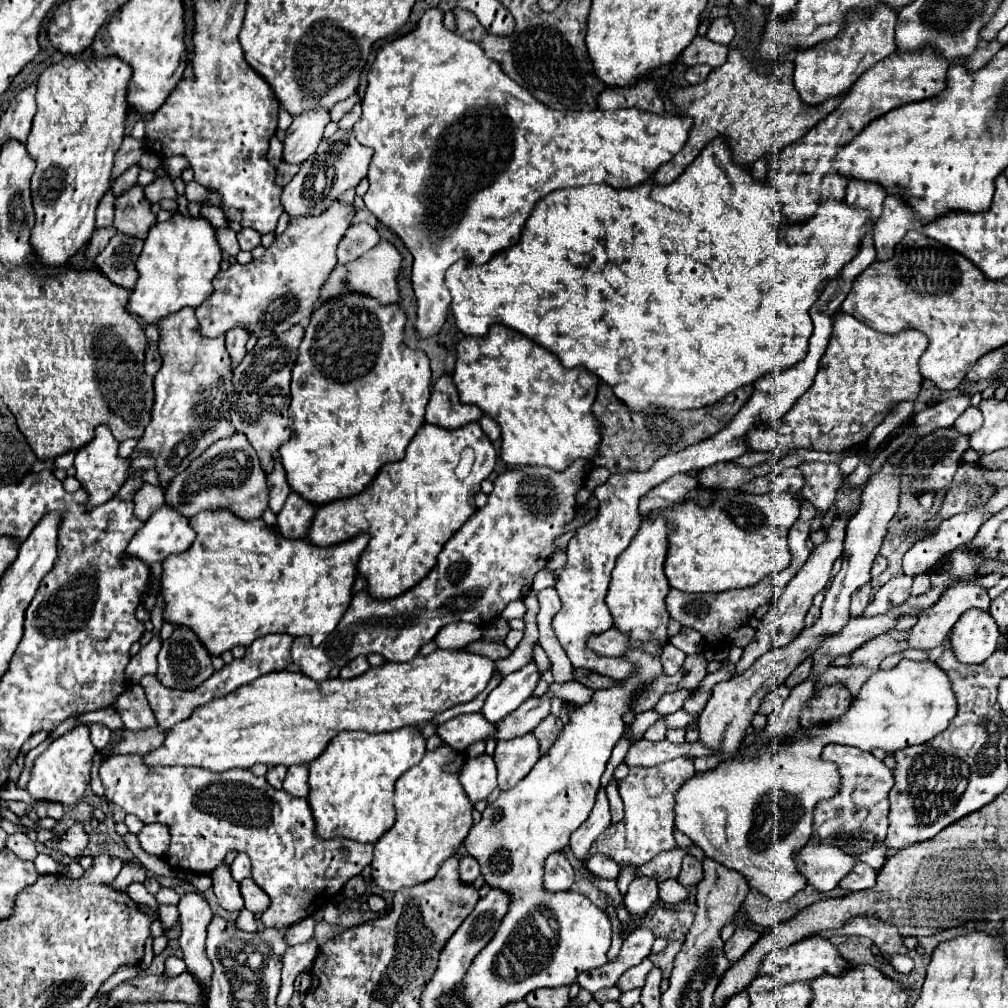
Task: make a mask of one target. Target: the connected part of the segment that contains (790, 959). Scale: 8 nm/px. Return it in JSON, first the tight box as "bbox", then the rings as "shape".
{"bbox":[762,936,846,982],"shape":[[[808,936],[788,948],[774,950],[764,956],[762,960],[762,972],[770,974],[778,982],[802,982],[802,980],[814,980],[822,974],[840,974],[846,970],[846,960],[838,954],[838,950],[832,946],[830,940],[824,940],[820,936]]]}

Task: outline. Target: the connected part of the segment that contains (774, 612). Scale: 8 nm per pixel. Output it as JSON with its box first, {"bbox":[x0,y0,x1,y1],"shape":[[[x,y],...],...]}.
{"bbox":[736,512,852,674],"shape":[[[844,512],[844,514],[836,516],[836,518],[832,518],[832,522],[824,528],[826,540],[812,550],[808,562],[800,568],[800,572],[798,572],[798,574],[790,580],[790,584],[782,590],[780,598],[776,598],[776,600],[772,602],[770,612],[764,616],[762,624],[756,628],[756,630],[758,630],[758,632],[756,632],[756,640],[744,648],[744,654],[742,654],[740,662],[736,664],[736,674],[742,674],[744,670],[748,670],[748,668],[752,666],[752,662],[754,662],[756,658],[760,658],[762,654],[766,654],[768,650],[786,646],[792,638],[796,638],[796,636],[800,634],[800,630],[804,628],[804,616],[806,616],[808,608],[812,606],[812,598],[814,598],[822,588],[828,586],[828,582],[830,582],[830,570],[832,570],[834,562],[836,562],[836,560],[842,556],[842,552],[844,552],[842,546],[844,546],[846,524],[848,524],[850,516],[852,516],[850,512]]]}

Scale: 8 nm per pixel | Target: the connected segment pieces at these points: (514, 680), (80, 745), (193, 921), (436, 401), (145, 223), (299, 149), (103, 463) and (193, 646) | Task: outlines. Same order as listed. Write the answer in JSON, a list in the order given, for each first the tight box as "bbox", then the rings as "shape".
[{"bbox":[480,660,540,722],"shape":[[[530,660],[520,670],[502,678],[502,682],[488,694],[480,712],[490,722],[500,722],[500,718],[508,716],[512,710],[516,710],[522,702],[526,702],[532,696],[538,680],[540,680],[538,664]]]},{"bbox":[26,725,96,806],"shape":[[[78,725],[74,730],[66,732],[64,736],[56,738],[36,760],[30,770],[30,780],[26,784],[26,790],[32,794],[34,800],[56,800],[64,806],[76,804],[82,800],[84,790],[88,788],[91,781],[92,759],[96,748],[92,746],[88,726]]]},{"bbox":[178,892,212,988],"shape":[[[186,892],[178,904],[180,910],[180,948],[184,952],[186,970],[192,972],[206,988],[210,986],[212,964],[204,952],[206,926],[212,920],[212,910],[200,892]]]},{"bbox":[426,374,482,430],"shape":[[[452,374],[440,376],[434,384],[432,398],[426,406],[426,422],[454,430],[468,422],[476,422],[482,416],[482,410],[476,404],[462,404],[458,390],[452,382]]]},{"bbox":[114,184,156,238],"shape":[[[134,184],[130,190],[116,196],[114,228],[118,232],[146,238],[152,224],[156,224],[156,216],[150,212],[150,202],[146,200],[142,186]]]},{"bbox":[284,106,330,164],"shape":[[[320,106],[294,116],[294,122],[286,130],[284,160],[290,164],[302,164],[306,158],[310,158],[316,152],[324,128],[328,124],[330,124],[330,110]]]},{"bbox":[74,424,132,508],"shape":[[[100,424],[96,428],[94,440],[88,442],[86,446],[82,446],[76,454],[74,460],[74,468],[76,468],[76,478],[80,480],[80,484],[84,486],[84,490],[88,490],[90,498],[88,498],[88,508],[92,506],[100,506],[104,502],[108,502],[110,498],[116,496],[116,492],[120,490],[120,486],[126,482],[126,478],[130,476],[130,466],[132,460],[130,458],[120,458],[118,456],[118,446],[120,442],[112,436],[110,428]]]},{"bbox":[158,626,214,690],"shape":[[[176,626],[172,636],[164,640],[158,654],[158,678],[164,686],[192,690],[214,672],[206,646],[196,638],[196,632],[186,626]]]}]

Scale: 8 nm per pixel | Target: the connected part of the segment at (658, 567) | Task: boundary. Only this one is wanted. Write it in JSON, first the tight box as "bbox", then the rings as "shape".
{"bbox":[606,518,670,650],"shape":[[[664,518],[644,520],[638,534],[630,546],[618,556],[616,568],[612,572],[612,582],[608,588],[606,604],[614,618],[614,628],[628,634],[632,642],[658,642],[660,650],[664,648],[668,636],[670,614],[666,610],[664,598],[668,596],[668,580],[664,576],[664,558],[666,558],[666,522]]]}

